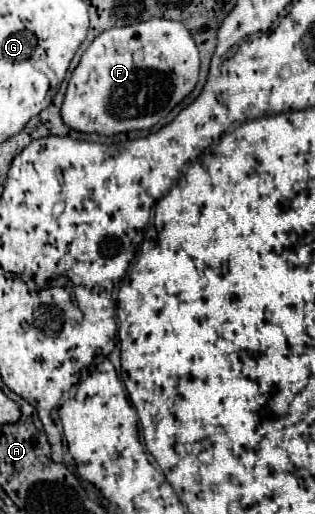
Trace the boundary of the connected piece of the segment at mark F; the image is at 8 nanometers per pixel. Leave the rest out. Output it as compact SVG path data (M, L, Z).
M152 18L96 36L76 66L62 104L62 120L78 132L118 134L158 124L198 82L198 48L182 22Z

